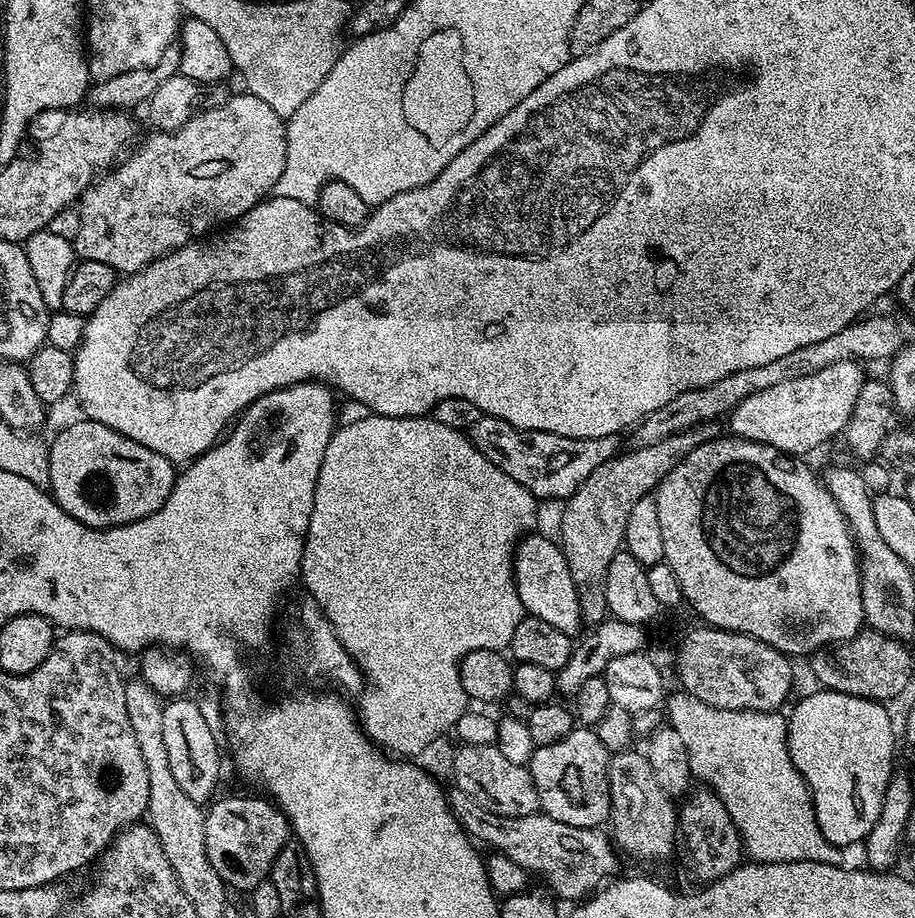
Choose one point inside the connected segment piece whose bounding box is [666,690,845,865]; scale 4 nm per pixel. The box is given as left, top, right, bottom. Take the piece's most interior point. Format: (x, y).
(743, 756)

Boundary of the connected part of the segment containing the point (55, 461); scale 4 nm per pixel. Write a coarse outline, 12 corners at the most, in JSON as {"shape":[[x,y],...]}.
{"shape":[[87,418],[48,444],[48,488],[93,530],[154,514],[172,461]]}

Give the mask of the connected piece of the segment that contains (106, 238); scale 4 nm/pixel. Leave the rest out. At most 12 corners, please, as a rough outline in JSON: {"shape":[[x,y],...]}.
{"shape":[[229,95],[156,130],[79,199],[80,260],[118,274],[239,220],[285,121]]}

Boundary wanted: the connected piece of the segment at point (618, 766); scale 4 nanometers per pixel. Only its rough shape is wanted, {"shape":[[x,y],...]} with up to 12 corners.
{"shape":[[636,751],[611,753],[610,836],[621,853],[677,851],[678,808]]}

